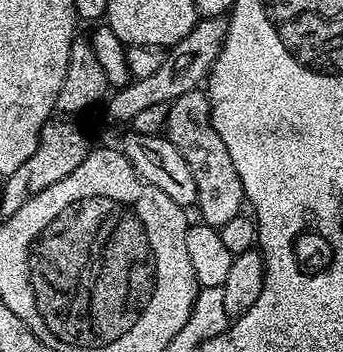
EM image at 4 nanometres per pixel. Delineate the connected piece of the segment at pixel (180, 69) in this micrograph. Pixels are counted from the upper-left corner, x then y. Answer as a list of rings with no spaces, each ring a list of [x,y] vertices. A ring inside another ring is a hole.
[[[224,16],[198,20],[196,27],[191,32],[183,35],[183,39],[179,39],[179,43],[172,45],[172,52],[166,56],[159,71],[155,71],[147,79],[130,80],[128,85],[116,90],[108,98],[107,106],[109,105],[110,115],[117,121],[129,123],[132,122],[135,115],[139,115],[139,111],[144,111],[147,107],[166,104],[179,99],[179,95],[187,95],[187,91],[202,88],[223,47],[228,27],[228,20]]]

